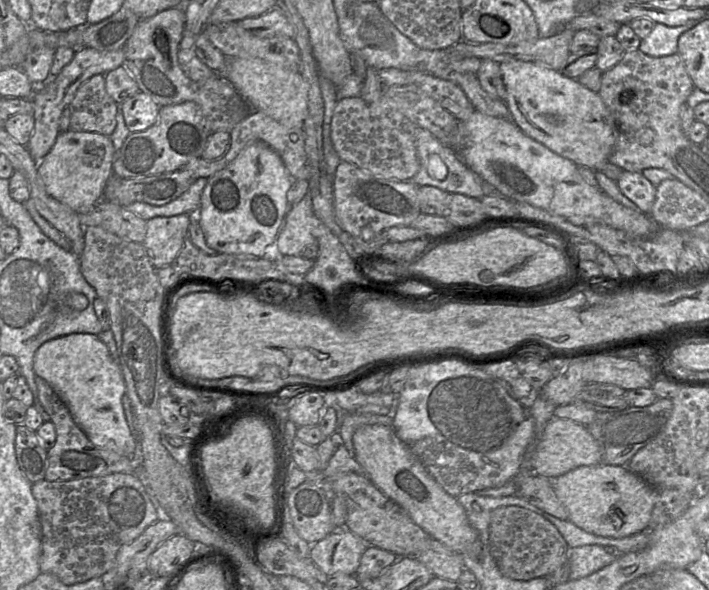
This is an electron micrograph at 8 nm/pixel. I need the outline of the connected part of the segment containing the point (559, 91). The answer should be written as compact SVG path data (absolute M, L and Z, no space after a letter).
M510 60L499 65L506 89L504 102L521 131L578 166L601 171L616 143L617 127L599 94L540 63Z

